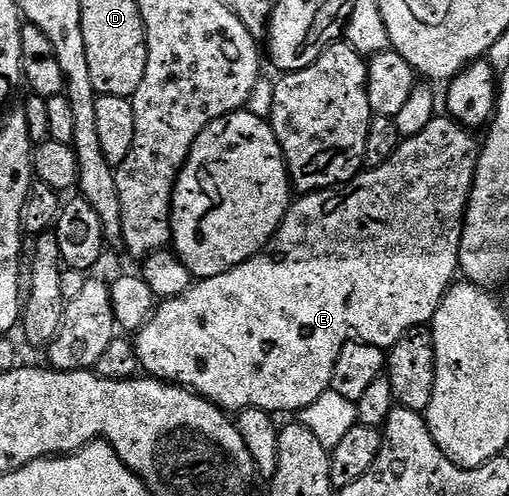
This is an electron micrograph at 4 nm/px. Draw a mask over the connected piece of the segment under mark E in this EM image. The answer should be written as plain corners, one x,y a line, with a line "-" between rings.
436,117
420,133
403,138
402,144
379,167
374,167
371,171
363,169
353,179
336,187
328,187
325,191
312,191
295,198
286,210
286,216
278,231
258,254
228,269
228,273
194,281
186,292
173,299
161,300
155,306
153,315
136,332
141,370
147,376
193,389
203,399
209,399
211,403
230,413
243,411
245,407
255,407
271,413
301,413
305,407
312,405
312,401
316,401
316,397
330,390
332,369
345,343
357,341
389,349
396,345
396,341
400,341
400,337
404,337
404,333
408,333
408,329
429,324
460,271
458,258
462,227
466,224
466,207
470,204
470,190
474,187
474,174
478,168
480,154
480,143
479,140
474,140
474,135
473,130
460,126
455,119

